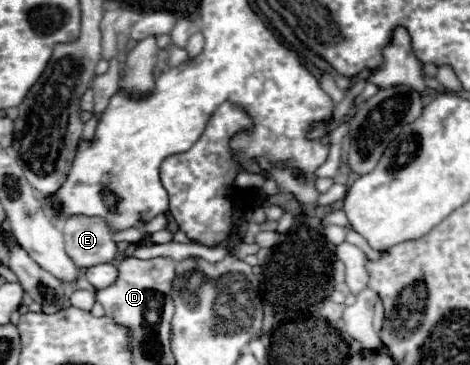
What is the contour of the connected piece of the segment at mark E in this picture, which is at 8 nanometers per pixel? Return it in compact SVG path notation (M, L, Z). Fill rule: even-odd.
M71 215L63 227L65 251L77 267L93 267L111 263L117 255L117 243L111 239L111 229L101 217Z

